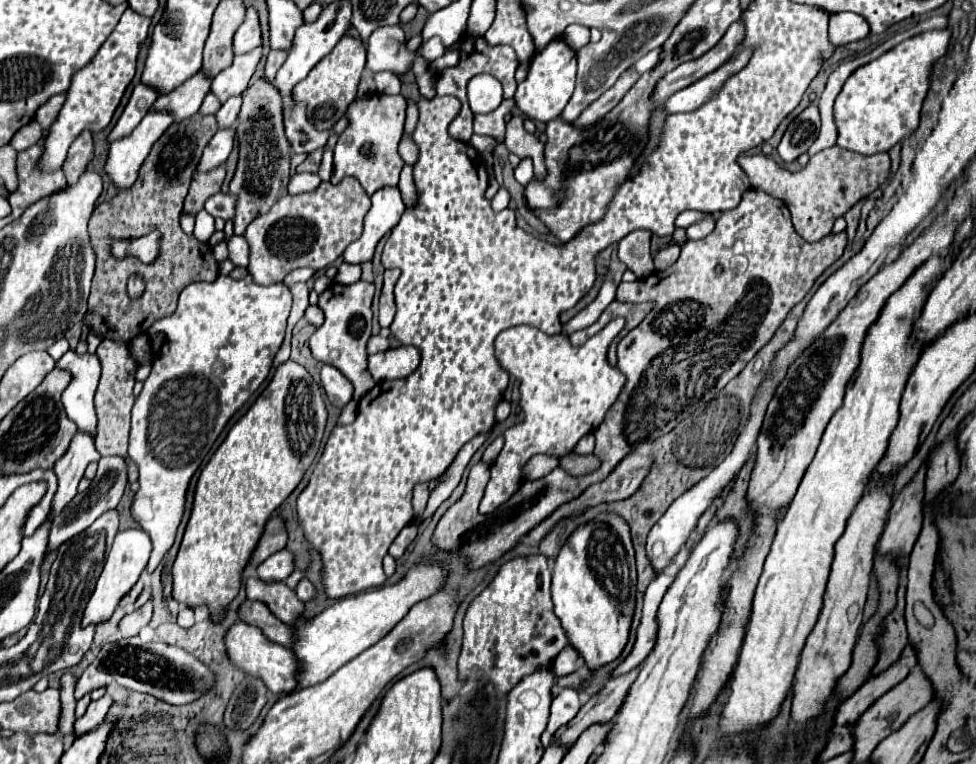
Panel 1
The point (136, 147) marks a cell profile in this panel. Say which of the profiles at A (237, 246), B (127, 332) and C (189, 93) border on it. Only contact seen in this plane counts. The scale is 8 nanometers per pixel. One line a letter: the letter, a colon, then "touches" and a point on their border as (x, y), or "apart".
A: apart
B: touches (146, 158)
C: touches (164, 111)

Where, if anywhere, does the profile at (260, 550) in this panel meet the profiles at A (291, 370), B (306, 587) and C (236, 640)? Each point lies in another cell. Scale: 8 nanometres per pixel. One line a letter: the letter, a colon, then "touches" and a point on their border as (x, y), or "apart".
A: touches (261, 533)
B: apart
C: apart

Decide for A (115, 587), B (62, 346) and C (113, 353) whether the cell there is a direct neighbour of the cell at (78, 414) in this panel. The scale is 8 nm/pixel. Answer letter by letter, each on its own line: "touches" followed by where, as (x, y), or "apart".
A: apart
B: touches (62, 355)
C: touches (100, 370)

